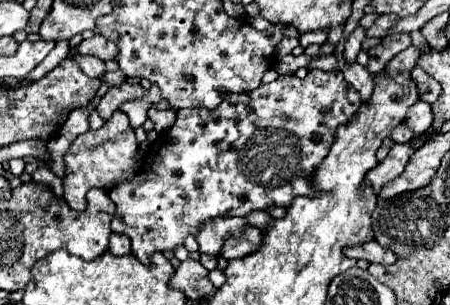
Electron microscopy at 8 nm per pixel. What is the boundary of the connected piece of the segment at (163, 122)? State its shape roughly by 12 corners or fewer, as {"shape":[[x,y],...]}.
{"shape":[[148,111],[156,131],[168,129],[174,123],[176,111]]}

